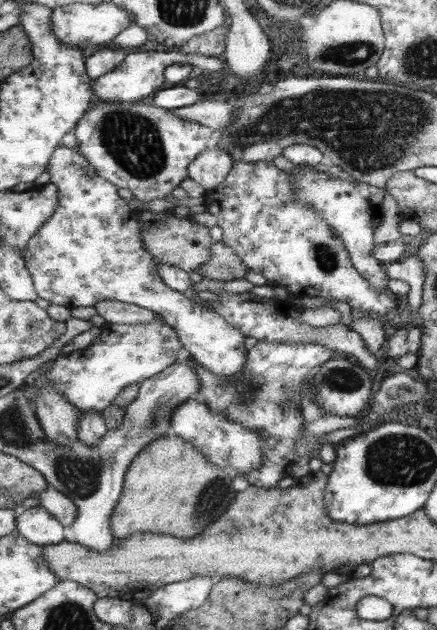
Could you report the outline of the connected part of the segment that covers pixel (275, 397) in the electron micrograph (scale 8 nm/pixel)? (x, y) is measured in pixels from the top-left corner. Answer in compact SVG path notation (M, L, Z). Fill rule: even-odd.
M258 341L248 351L245 369L235 378L217 376L215 372L199 364L196 370L201 379L201 395L211 410L223 413L227 419L240 422L249 429L257 429L263 435L265 458L261 468L257 468L255 472L239 472L239 477L245 478L250 485L264 489L275 488L283 478L289 477L289 468L301 456L316 456L323 444L337 446L379 424L379 420L368 420L366 426L335 430L323 434L321 438L301 438L301 433L305 433L305 418L302 416L301 406L293 406L289 397L303 391L308 375L317 367L323 367L338 353L321 343L269 341Z

